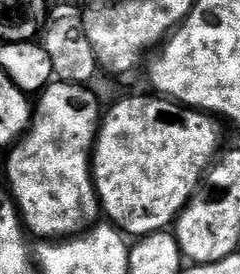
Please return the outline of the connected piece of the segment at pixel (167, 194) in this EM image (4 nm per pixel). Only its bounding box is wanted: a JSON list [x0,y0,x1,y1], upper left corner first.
[92,95,219,239]

